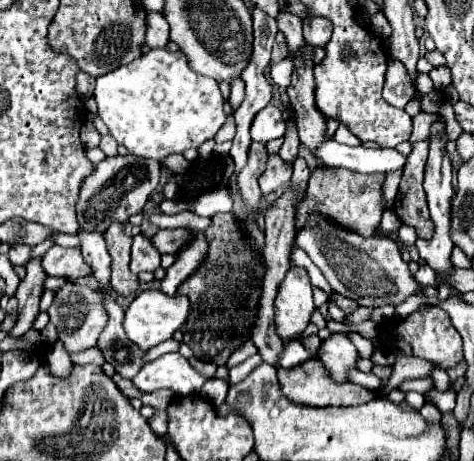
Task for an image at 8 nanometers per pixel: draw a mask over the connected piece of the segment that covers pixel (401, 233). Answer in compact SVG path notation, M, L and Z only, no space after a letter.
M403 224L398 230L397 236L401 242L408 245L414 245L418 238L415 230L412 227L407 226L405 224Z

